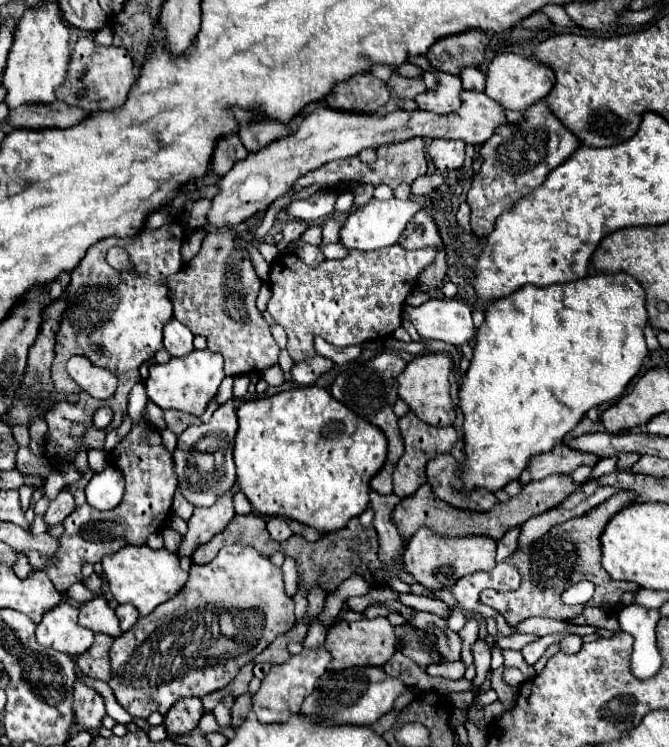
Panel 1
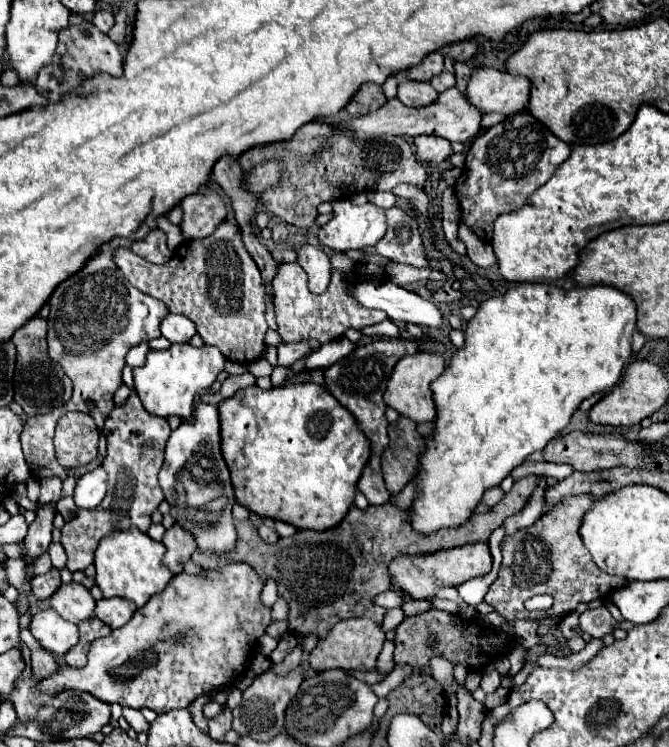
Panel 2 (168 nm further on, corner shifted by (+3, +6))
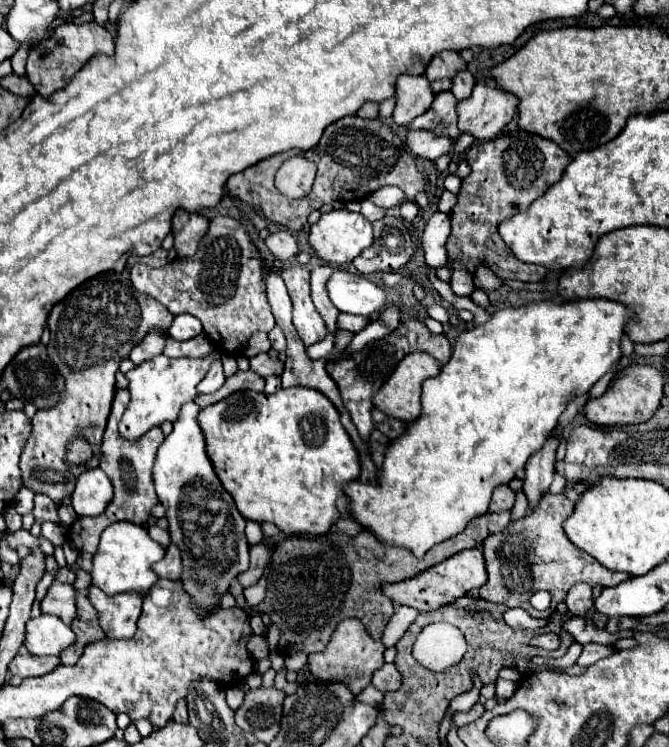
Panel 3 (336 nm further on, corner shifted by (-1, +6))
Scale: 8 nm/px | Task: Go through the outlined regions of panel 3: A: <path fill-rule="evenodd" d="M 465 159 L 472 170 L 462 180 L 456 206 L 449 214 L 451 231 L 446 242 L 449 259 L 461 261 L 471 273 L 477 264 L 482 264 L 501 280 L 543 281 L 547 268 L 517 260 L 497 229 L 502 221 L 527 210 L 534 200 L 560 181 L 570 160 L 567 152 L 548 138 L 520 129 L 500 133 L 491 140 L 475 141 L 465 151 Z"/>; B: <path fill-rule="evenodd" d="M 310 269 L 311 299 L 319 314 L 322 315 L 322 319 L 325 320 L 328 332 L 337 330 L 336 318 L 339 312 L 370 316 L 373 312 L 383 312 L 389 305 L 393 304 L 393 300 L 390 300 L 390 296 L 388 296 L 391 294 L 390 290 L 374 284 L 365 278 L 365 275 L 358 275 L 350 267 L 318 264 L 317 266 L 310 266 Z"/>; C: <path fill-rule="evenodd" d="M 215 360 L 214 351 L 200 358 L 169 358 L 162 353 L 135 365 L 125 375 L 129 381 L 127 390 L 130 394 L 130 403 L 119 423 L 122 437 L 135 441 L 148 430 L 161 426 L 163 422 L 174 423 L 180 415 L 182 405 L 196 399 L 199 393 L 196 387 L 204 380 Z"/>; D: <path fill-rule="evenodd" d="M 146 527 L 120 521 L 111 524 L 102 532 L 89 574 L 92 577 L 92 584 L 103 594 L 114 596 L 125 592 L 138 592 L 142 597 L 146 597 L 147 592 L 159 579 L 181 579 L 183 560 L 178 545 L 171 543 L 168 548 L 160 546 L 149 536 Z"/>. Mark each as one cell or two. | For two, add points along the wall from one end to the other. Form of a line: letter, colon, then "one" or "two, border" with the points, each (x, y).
A: one
B: two, border (336, 267), (325, 283), (325, 290), (329, 300), (339, 311)
C: one
D: two, border (165, 548), (164, 555), (152, 567), (153, 571), (160, 578)

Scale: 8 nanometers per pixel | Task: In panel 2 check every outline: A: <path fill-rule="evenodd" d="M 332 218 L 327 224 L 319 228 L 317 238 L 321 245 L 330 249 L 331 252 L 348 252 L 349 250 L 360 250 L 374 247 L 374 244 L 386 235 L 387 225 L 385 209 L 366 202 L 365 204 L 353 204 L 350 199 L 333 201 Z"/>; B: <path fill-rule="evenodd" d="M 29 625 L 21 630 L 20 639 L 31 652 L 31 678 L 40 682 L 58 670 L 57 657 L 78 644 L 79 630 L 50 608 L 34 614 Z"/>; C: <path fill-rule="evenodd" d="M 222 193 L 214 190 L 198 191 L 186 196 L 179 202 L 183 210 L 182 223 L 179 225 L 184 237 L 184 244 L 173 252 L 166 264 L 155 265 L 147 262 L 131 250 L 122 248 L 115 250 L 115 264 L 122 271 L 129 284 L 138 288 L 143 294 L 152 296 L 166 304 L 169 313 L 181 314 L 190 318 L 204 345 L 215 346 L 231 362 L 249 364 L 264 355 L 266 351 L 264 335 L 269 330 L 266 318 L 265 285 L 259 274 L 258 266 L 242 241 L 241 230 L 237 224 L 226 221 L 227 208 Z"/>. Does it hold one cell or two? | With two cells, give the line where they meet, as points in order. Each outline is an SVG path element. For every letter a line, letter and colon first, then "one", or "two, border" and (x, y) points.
A: one
B: two, border (29, 627), (29, 631), (35, 640), (56, 657)
C: two, border (225, 221), (222, 221), (208, 235), (185, 241)

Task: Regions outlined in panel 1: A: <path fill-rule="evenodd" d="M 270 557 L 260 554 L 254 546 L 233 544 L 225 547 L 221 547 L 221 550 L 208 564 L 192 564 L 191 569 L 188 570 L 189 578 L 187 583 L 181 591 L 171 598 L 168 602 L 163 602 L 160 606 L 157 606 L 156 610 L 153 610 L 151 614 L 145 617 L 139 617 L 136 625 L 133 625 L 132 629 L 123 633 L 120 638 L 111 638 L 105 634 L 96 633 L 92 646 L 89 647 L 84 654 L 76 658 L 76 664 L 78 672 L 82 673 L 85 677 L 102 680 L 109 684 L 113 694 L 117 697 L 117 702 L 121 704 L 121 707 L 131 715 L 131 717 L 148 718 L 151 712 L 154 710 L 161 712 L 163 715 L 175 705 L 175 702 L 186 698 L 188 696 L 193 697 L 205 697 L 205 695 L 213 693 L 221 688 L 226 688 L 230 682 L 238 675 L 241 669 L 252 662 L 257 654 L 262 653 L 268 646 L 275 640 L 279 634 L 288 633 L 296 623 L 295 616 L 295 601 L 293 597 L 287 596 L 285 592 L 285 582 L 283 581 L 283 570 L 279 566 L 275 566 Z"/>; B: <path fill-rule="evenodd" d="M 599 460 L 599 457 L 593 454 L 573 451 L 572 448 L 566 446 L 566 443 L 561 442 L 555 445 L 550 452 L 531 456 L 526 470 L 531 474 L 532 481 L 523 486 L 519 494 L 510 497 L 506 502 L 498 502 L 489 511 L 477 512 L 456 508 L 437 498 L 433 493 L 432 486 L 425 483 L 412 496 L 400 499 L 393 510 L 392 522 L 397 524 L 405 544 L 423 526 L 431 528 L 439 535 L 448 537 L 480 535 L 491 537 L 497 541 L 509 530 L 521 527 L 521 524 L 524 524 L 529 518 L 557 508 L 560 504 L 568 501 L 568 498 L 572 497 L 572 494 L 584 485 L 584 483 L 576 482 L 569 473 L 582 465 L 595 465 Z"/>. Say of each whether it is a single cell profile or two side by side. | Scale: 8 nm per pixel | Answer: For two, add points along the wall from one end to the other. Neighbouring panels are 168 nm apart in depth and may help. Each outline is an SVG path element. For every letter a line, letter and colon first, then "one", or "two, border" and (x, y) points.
A: two, border (114, 639), (109, 651), (111, 674), (108, 682)
B: two, border (568, 473), (556, 472), (532, 481)

